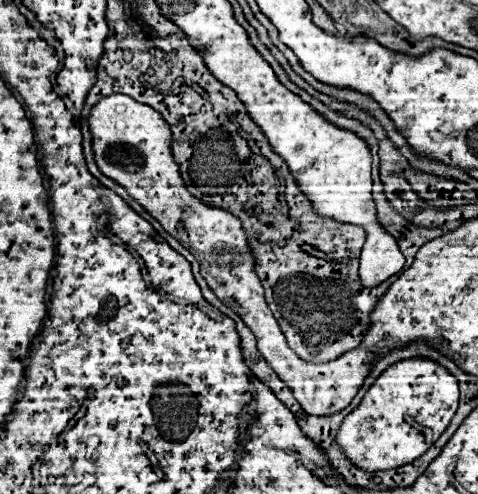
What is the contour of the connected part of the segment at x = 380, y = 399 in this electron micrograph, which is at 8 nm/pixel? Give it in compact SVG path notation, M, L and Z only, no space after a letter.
M426 357L402 359L384 369L374 385L366 391L360 405L350 415L346 415L336 443L344 449L352 463L368 471L406 465L430 449L424 433L412 427L406 417L412 417L416 423L430 427L436 441L456 413L458 397L458 381L446 367Z

